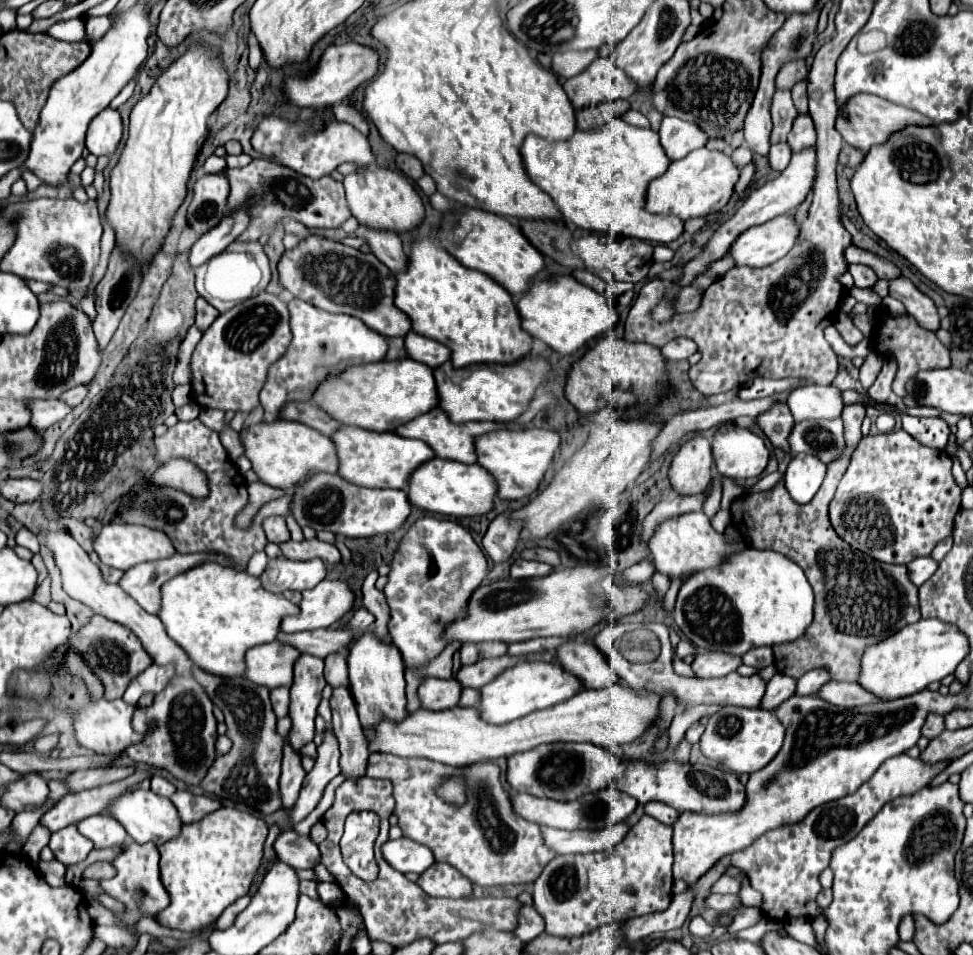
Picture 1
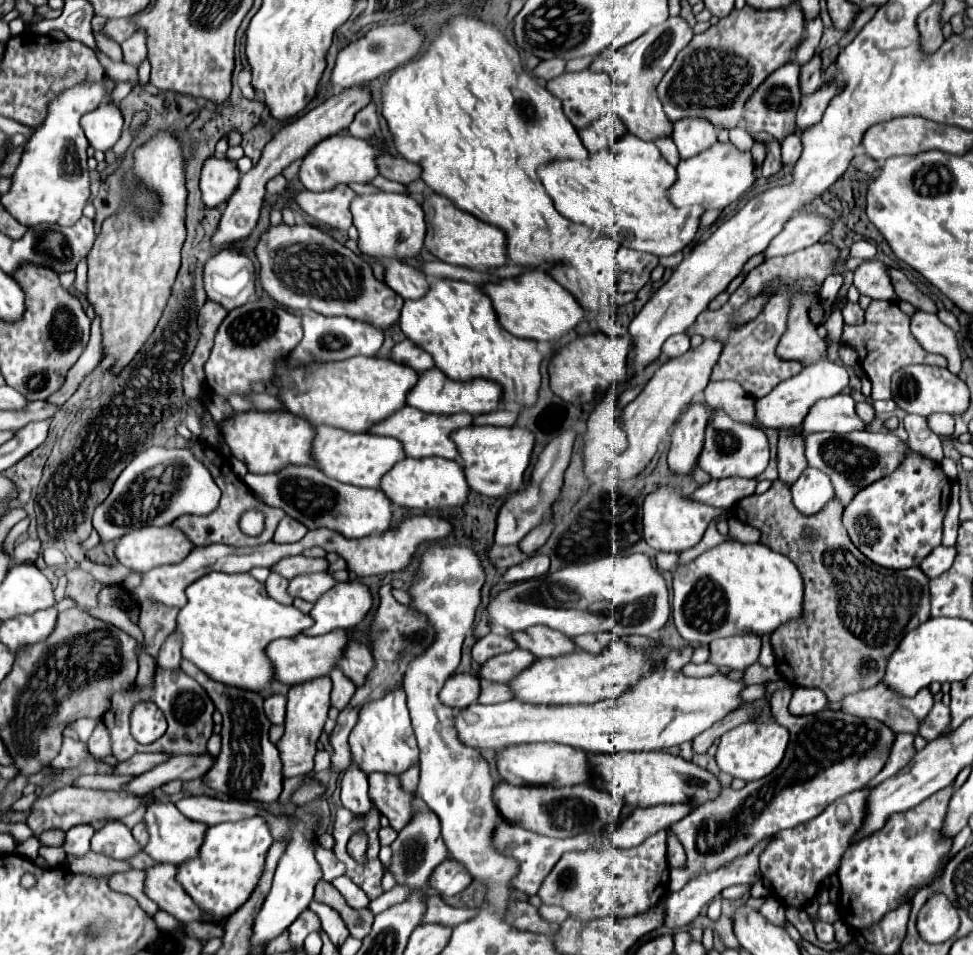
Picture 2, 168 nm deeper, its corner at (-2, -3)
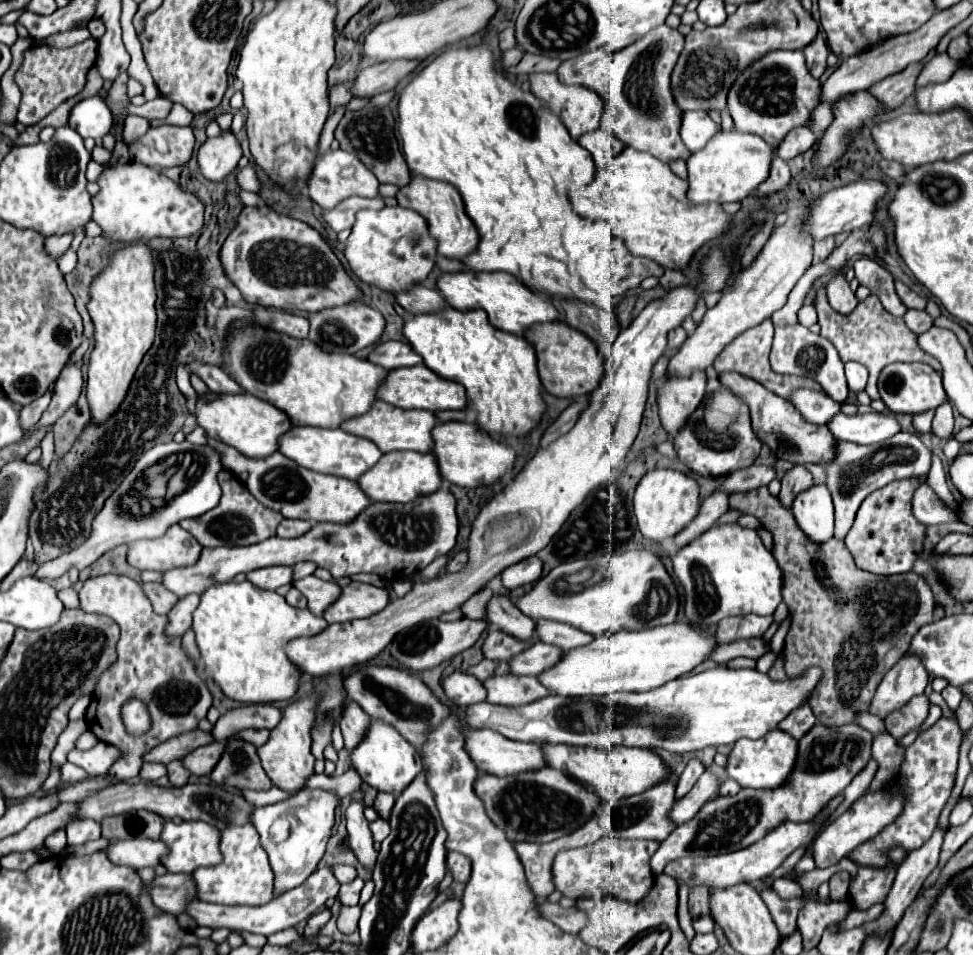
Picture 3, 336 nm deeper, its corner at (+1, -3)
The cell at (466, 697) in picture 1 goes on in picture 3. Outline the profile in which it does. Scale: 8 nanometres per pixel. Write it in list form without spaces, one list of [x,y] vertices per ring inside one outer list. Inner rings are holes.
[[[492,676],[484,682],[484,688],[488,692],[486,700],[492,704],[504,704],[504,706],[522,706],[530,704],[538,698],[548,696],[550,692],[538,682],[534,676]]]

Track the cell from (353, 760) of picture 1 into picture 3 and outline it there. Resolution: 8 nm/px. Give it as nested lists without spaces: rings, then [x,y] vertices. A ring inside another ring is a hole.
[[[352,800],[350,806],[346,808],[346,830],[350,836],[350,848],[356,854],[356,858],[366,866],[366,868],[374,868],[376,862],[376,850],[372,848],[374,840],[372,840],[372,832],[368,828],[368,820],[364,816],[364,806],[358,800]]]

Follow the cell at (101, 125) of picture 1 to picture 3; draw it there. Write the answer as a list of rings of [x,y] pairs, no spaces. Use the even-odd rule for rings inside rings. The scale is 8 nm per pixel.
[[[96,96],[78,102],[72,108],[68,120],[68,124],[76,132],[80,132],[82,138],[94,138],[94,140],[104,138],[110,132],[112,122],[114,122],[112,110]]]

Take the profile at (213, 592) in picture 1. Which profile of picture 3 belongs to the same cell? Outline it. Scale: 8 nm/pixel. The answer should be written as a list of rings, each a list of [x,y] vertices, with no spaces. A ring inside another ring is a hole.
[[[214,582],[200,594],[200,604],[194,610],[192,630],[196,644],[206,666],[208,676],[222,688],[222,692],[238,702],[256,704],[256,702],[276,702],[290,700],[298,690],[298,668],[288,660],[284,646],[298,636],[314,636],[326,628],[322,616],[312,614],[310,610],[300,610],[290,606],[282,596],[272,590],[262,590],[250,582]]]

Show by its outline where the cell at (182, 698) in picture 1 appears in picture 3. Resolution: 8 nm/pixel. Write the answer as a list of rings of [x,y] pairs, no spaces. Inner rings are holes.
[[[118,574],[88,578],[84,582],[84,588],[80,590],[80,608],[84,612],[110,616],[122,628],[122,636],[118,642],[118,660],[98,680],[92,704],[86,712],[86,722],[88,728],[98,736],[98,740],[112,744],[120,750],[120,758],[112,764],[110,774],[126,780],[138,776],[144,752],[174,736],[196,730],[198,722],[206,718],[206,712],[212,706],[212,694],[194,670],[192,660],[180,648],[180,640],[168,640],[164,636],[164,626],[168,620],[166,616],[154,614],[152,604],[144,596],[140,582]],[[132,696],[148,704],[152,714],[152,730],[142,738],[130,738],[132,744],[126,744],[126,730],[120,718],[120,706],[126,702],[126,698]]]

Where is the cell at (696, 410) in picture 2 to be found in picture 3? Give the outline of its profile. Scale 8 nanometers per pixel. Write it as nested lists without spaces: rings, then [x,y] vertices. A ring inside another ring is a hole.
[[[694,372],[686,380],[666,380],[658,386],[660,420],[668,436],[676,436],[684,428],[686,418],[702,404],[706,396],[706,374]]]

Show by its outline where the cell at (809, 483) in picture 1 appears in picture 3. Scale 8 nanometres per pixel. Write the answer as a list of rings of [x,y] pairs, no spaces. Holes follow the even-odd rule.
[[[812,484],[812,488],[800,492],[792,502],[792,514],[804,534],[822,544],[834,534],[834,506],[832,496],[824,484]]]

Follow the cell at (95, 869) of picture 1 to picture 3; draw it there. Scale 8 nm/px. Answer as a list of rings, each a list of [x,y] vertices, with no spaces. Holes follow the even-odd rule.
[[[164,874],[156,876],[152,882],[144,882],[146,890],[156,908],[168,914],[184,912],[188,900],[196,896],[196,888],[188,874]]]

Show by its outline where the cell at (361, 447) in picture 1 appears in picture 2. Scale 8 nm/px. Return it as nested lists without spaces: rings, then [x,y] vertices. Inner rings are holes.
[[[317,426],[311,446],[311,458],[325,476],[363,488],[379,488],[383,474],[389,472],[389,468],[393,468],[399,460],[403,460],[403,456],[403,448],[395,438],[375,436],[367,432],[353,434],[331,426]]]

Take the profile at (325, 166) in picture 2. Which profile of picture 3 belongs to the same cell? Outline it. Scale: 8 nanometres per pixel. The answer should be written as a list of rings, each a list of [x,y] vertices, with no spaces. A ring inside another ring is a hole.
[[[338,148],[316,160],[308,188],[310,188],[310,198],[318,206],[334,208],[340,200],[344,200],[348,196],[366,196],[366,198],[378,196],[378,184],[380,182],[376,180],[376,176],[362,164],[362,160],[358,156],[352,156],[352,152],[344,152],[342,148]]]

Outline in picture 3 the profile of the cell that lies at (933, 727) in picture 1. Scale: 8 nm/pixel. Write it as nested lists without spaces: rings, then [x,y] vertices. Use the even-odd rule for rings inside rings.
[[[904,656],[878,684],[868,712],[886,718],[890,712],[906,706],[928,686],[928,674],[916,656]]]

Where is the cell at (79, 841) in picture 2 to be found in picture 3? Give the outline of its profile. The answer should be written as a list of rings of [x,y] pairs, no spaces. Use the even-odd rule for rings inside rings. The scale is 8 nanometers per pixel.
[[[76,820],[74,824],[66,826],[68,832],[68,846],[78,846],[88,840],[100,838],[100,824],[94,820]]]

